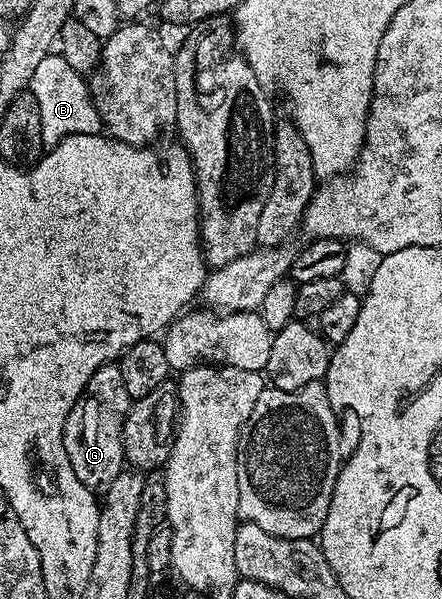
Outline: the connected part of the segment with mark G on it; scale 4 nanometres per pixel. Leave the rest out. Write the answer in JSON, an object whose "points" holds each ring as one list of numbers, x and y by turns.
{"points":[[117,362,106,363,88,377,88,385,72,405,66,418,62,440,72,461,72,470,76,477,95,493,101,492,124,470,122,453,122,426,131,405,128,389,124,389,124,377,120,377]]}

